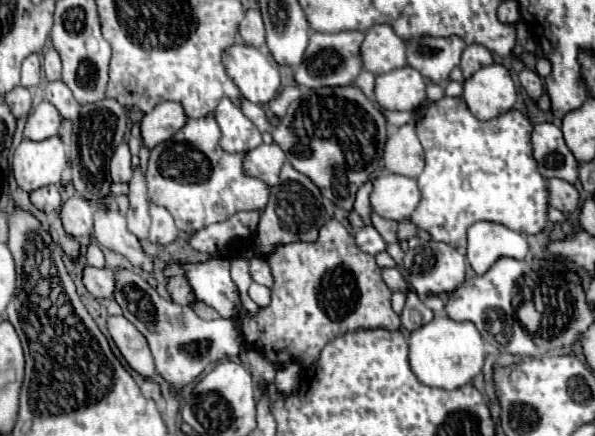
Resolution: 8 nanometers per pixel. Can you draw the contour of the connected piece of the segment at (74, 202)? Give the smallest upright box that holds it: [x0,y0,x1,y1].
[61,195,93,237]

